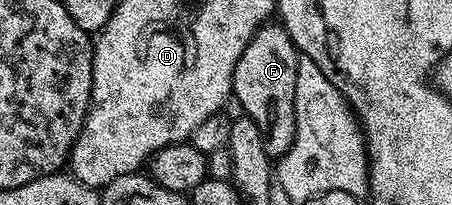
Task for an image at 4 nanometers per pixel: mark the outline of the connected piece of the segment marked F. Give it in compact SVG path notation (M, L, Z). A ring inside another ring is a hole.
M271 21L254 34L252 41L248 41L234 70L233 98L235 100L238 98L238 103L242 106L241 114L258 123L260 133L264 137L264 149L272 157L281 157L284 153L288 153L296 137L296 69L299 58L299 49L285 27L281 22Z

